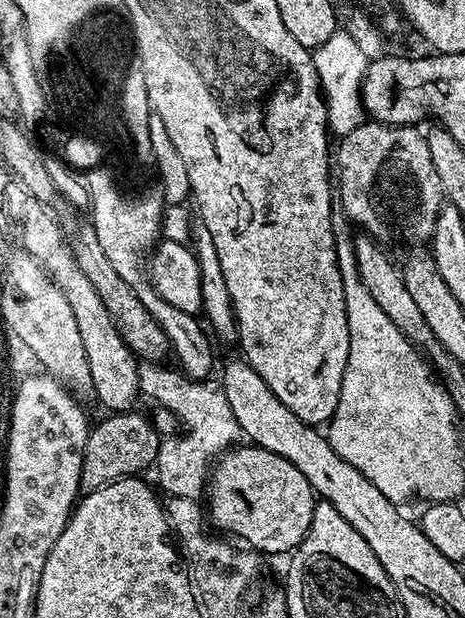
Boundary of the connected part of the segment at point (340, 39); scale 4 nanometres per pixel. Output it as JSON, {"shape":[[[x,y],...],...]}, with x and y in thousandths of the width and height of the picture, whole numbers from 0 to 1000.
{"shape":[[[742,45],[727,47],[725,53],[712,58],[712,65],[671,83],[682,128],[690,133],[690,150],[699,154],[695,191],[718,218],[725,215],[725,220],[740,220],[763,214],[763,207],[772,207],[776,199],[787,196],[785,172],[776,167],[776,133],[785,128],[785,113],[796,95],[776,94],[783,87],[783,78]]]}

